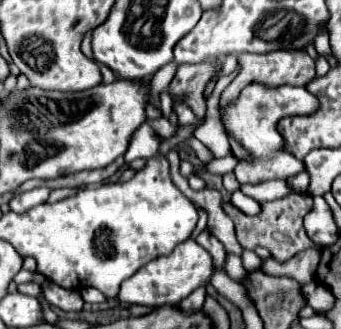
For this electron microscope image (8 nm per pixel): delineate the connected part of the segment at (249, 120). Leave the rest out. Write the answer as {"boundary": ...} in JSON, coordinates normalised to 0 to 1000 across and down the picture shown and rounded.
{"boundary":[[[736,255],[707,280],[707,292],[683,310],[677,328],[660,328],[660,347],[648,353],[654,383],[666,401],[677,401],[736,468],[748,474],[742,492],[701,486],[689,511],[689,535],[707,559],[760,559],[771,547],[795,541],[848,541],[871,523],[889,523],[889,492],[877,492],[865,474],[853,480],[848,462],[824,456],[824,413],[812,401],[812,371],[830,353],[859,347],[918,347],[935,334],[935,298],[924,298],[900,267],[859,267],[859,261],[818,261],[818,267],[783,267],[771,255]]]}

